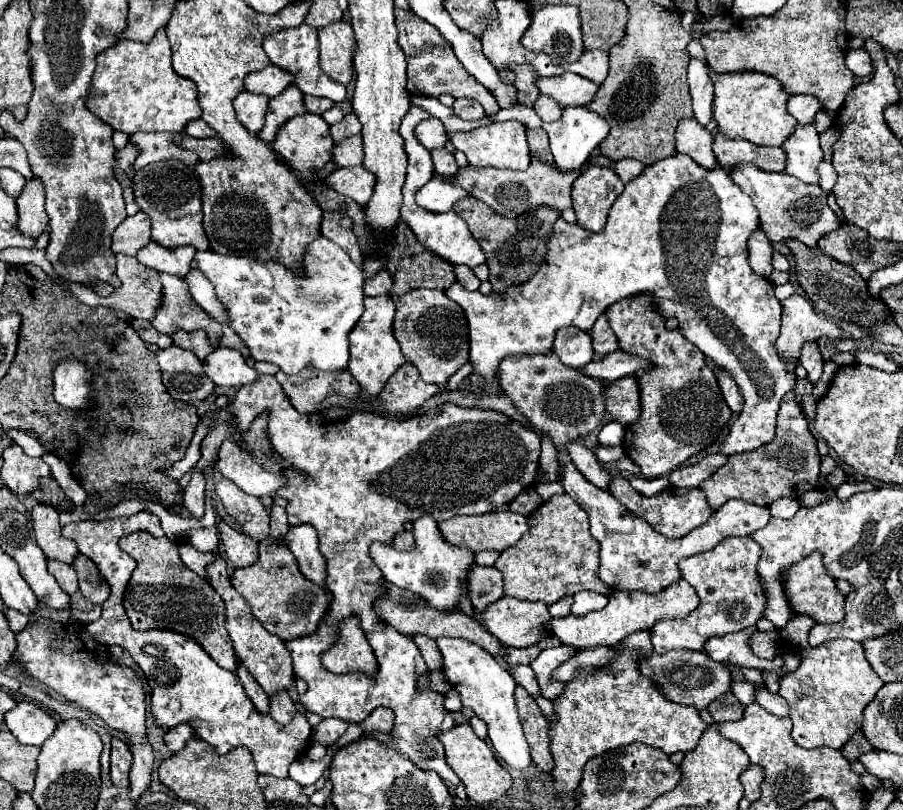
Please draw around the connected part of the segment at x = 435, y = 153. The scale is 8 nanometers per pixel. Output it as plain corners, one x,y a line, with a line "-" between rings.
446,148
432,150
432,160
434,160
434,170
436,170
436,174
440,174
440,176
444,176
444,178
454,176
456,170
458,170
458,164
454,162
454,156
452,156

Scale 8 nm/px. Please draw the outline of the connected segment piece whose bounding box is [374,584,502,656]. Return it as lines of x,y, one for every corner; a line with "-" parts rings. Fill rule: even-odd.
388,584
388,592
376,602
376,614
388,622
390,626
394,626
400,634
404,636
414,636
414,634
424,634
428,638
438,638
438,636
456,636
456,638
468,638
472,642
476,642
480,648
484,648
486,652
490,652
492,656
496,656
498,652
502,652
502,644
500,640
492,638
490,632
476,620
470,618
458,610
454,612
438,612
438,610
430,610
424,600
412,592
406,592
394,584

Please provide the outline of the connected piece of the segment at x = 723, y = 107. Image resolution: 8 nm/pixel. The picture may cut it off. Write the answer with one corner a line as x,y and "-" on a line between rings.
710,70
710,78
714,82
714,120
718,122
718,130
728,138
744,138
758,146
780,146
786,136
794,130
796,120
786,110
788,92
780,86
780,82
772,76
760,72
736,72
736,74
716,74

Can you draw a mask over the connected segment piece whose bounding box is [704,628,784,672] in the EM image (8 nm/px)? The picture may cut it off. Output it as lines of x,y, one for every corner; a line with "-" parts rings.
746,628
736,634
728,634
724,638
718,638
716,642
708,642
704,646
704,652
718,662
728,662
734,666
746,666
746,668
760,668
760,670
772,670
778,672
784,666
782,652
776,656
776,660
760,660
758,656
752,656
752,648
748,648
748,636
752,636
752,628

